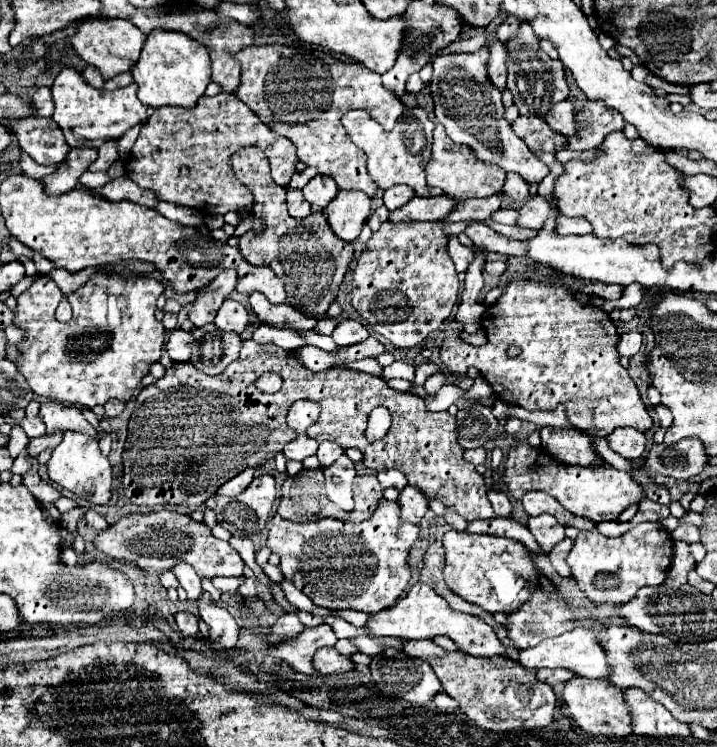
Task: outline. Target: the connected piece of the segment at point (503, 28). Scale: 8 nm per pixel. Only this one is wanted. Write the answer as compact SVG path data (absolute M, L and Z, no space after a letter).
M508 15L502 20L502 24L498 27L498 39L500 41L508 41L508 39L514 39L518 35L518 29L520 29L520 23L516 23L517 18L513 15Z

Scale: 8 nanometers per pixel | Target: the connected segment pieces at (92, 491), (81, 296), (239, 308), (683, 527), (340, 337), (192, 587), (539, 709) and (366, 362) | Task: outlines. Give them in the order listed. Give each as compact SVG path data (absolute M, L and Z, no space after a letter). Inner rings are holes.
M64 431L60 445L52 451L52 457L46 463L46 467L48 467L48 477L60 487L76 493L86 501L92 501L98 505L108 503L110 489L112 489L112 467L108 463L108 457L100 453L98 439L92 439L76 431Z
M96 271L88 279L86 285L76 291L64 295L62 289L48 275L38 277L16 301L16 317L14 325L26 331L24 341L18 345L22 357L18 363L20 373L26 377L30 389L36 395L42 395L50 401L74 403L84 407L104 405L108 399L128 401L134 395L140 379L148 373L148 365L160 359L160 351L164 345L164 325L154 319L156 299L164 295L166 283L156 281L146 275L120 275L120 273L104 273ZM62 299L68 299L72 305L72 319L68 323L60 323L54 317L54 311Z
M226 299L222 303L222 307L218 309L216 313L216 319L214 323L222 329L222 331L236 331L236 333L242 333L246 323L248 323L248 313L246 313L246 307L238 301L232 301L232 299Z
M680 523L676 527L676 531L672 533L672 537L694 543L694 541L700 541L700 529L696 525L692 525L692 523Z
M340 321L338 327L332 333L332 339L340 347L352 345L352 343L358 343L358 341L368 339L368 329L360 321Z
M176 561L176 565L172 567L172 573L180 581L180 585L186 589L188 599L198 599L202 595L200 577L194 573L194 569L186 561Z
M432 639L404 641L402 651L410 657L430 663L436 677L442 683L444 693L458 701L458 707L472 719L480 729L488 731L516 731L546 727L552 721L556 695L550 685L538 681L536 669L524 669L516 659L504 655L474 657L462 651L446 651Z
M365 358L363 360L356 361L352 365L344 365L344 367L350 367L350 369L358 369L371 375L376 375L376 377L382 377L382 365L376 361L375 358Z

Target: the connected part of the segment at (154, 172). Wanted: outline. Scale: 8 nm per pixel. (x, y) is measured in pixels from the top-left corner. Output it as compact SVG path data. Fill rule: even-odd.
M202 95L192 109L162 107L148 117L130 151L126 175L142 189L152 189L160 201L194 207L204 213L224 215L228 211L238 211L246 205L252 205L250 191L234 177L228 167L230 155L246 145L268 149L272 179L282 187L290 183L290 177L296 171L294 161L298 159L294 145L264 125L236 95ZM180 167L188 167L190 171L180 175Z

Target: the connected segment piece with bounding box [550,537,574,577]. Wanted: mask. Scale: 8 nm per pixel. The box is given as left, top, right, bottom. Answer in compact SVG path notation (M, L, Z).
M566 537L562 543L558 543L550 551L550 561L552 561L552 565L554 565L554 569L556 569L558 575L564 575L564 577L568 575L568 571L566 571L566 555L572 551L572 545L574 545L574 539Z

